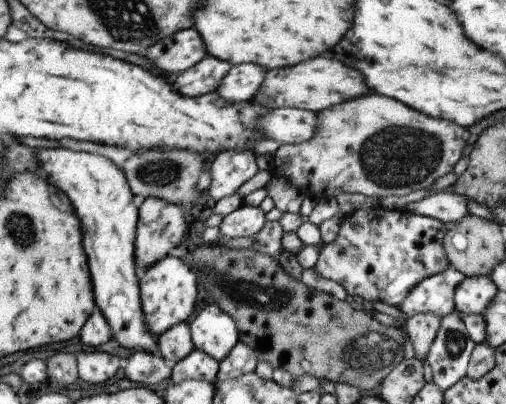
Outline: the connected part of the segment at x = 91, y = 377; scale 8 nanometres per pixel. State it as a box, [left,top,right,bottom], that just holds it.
[75,351,122,383]

